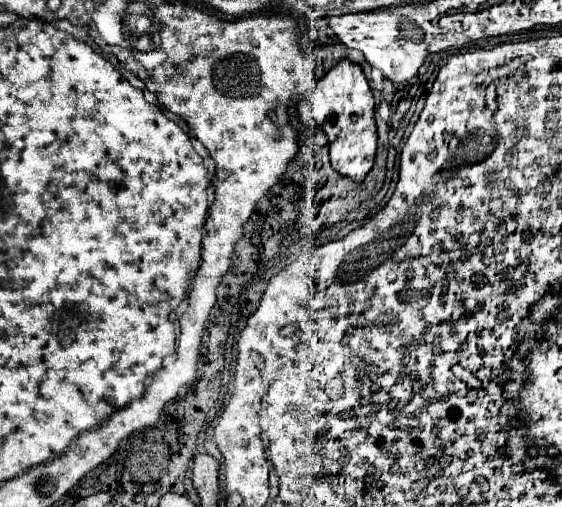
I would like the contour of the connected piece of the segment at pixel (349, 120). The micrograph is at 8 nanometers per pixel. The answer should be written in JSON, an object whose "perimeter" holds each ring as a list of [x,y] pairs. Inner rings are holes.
{"perimeter":[[[348,60],[338,62],[314,88],[314,94],[308,100],[314,120],[326,132],[330,140],[330,162],[336,172],[362,182],[370,168],[374,166],[378,134],[374,122],[374,96],[368,86],[368,80],[358,64]]]}

